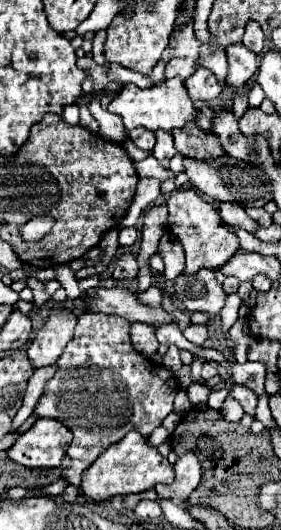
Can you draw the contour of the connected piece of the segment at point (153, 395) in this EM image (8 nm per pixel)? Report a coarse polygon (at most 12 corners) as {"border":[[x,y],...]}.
{"border":[[77,319],[33,415],[93,463],[149,437],[179,385],[127,319]]}

